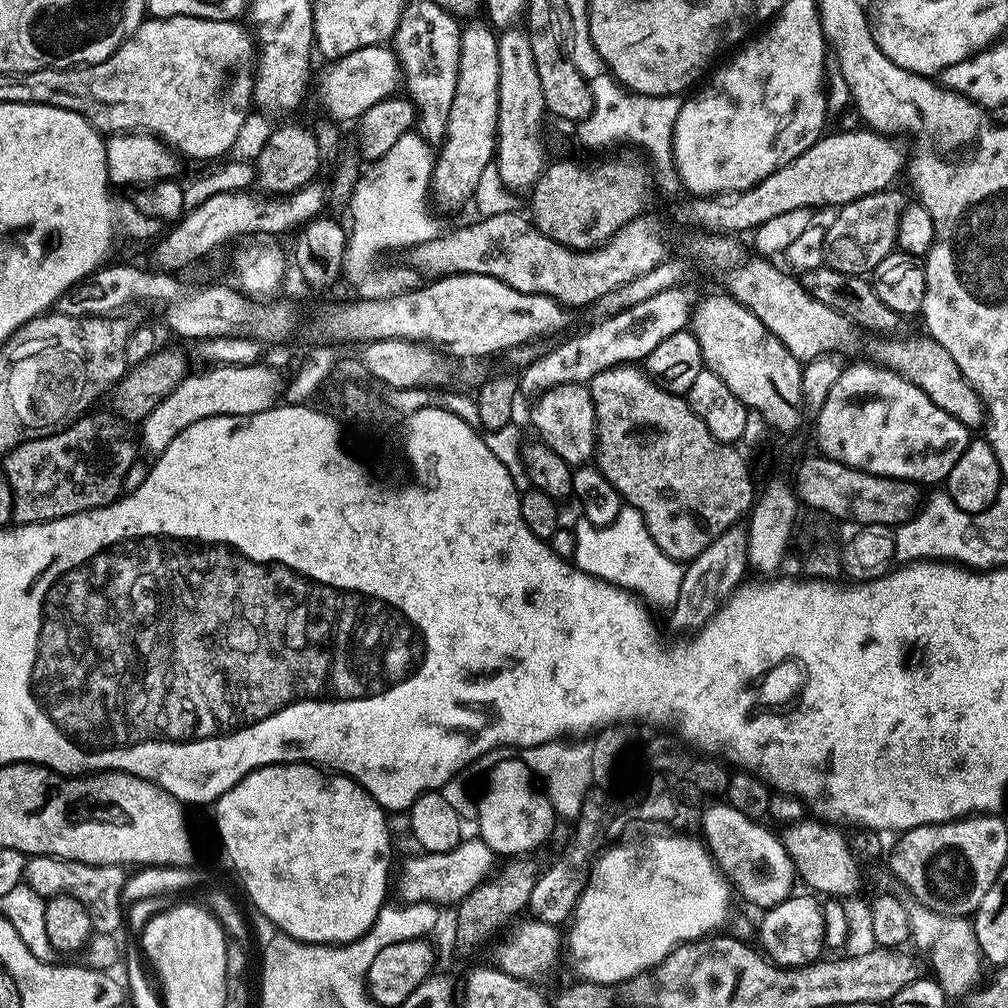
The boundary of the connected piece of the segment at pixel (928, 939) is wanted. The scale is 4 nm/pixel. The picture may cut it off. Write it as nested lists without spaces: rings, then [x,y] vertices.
[[[916,902],[908,910],[908,931],[911,943],[916,943],[917,950],[924,952],[928,959],[928,964],[932,967],[931,975],[942,986],[945,997],[964,996],[981,983],[980,967],[985,967],[986,961],[980,954],[971,919],[949,915],[947,912],[936,912],[935,909]]]

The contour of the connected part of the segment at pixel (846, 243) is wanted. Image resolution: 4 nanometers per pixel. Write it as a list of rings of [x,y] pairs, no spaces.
[[[892,191],[866,194],[837,211],[840,213],[833,218],[832,225],[828,224],[826,228],[824,259],[827,267],[851,276],[864,276],[879,268],[883,260],[893,255],[892,250],[897,247],[901,216],[905,214],[906,207],[903,194]]]

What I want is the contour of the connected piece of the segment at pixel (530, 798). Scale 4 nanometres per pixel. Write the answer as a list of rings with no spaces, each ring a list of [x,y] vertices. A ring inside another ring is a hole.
[[[511,758],[498,762],[497,765],[488,770],[486,779],[488,779],[488,789],[485,790],[484,797],[479,797],[476,805],[477,818],[475,823],[480,826],[479,839],[484,840],[486,846],[500,858],[532,853],[534,848],[547,840],[548,835],[552,832],[552,827],[558,823],[556,811],[552,808],[548,797],[538,787],[533,772],[519,758]]]

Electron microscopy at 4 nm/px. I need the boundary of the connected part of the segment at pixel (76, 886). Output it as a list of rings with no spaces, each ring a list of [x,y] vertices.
[[[30,856],[24,865],[23,883],[45,898],[69,896],[78,898],[92,919],[92,927],[100,934],[119,933],[126,920],[123,888],[126,872],[118,864],[83,864],[73,860],[63,860],[57,856]]]

